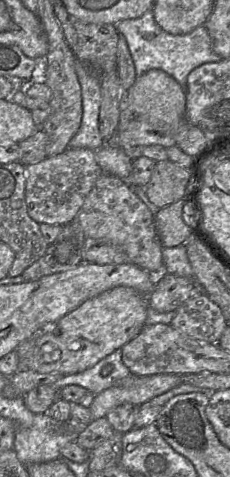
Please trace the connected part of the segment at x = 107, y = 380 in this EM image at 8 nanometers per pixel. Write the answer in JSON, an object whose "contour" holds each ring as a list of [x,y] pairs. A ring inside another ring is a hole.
{"contour":[[[121,348],[100,360],[93,367],[75,374],[69,374],[55,381],[51,386],[61,389],[68,385],[79,385],[94,395],[114,387],[114,382],[132,373],[122,362]]]}

